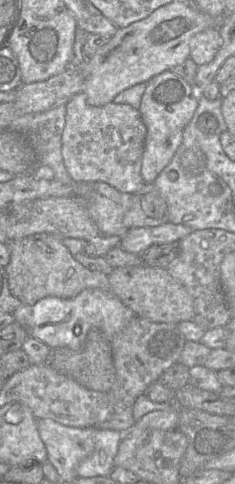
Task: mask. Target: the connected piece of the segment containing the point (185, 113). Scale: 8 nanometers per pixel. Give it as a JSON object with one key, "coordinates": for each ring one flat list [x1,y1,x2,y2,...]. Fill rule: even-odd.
{"coordinates":[[171,70,164,71,147,82,138,109,147,128,141,166,141,175,146,184,154,183,172,160,182,143,184,129,192,119,197,105,197,89]]}

